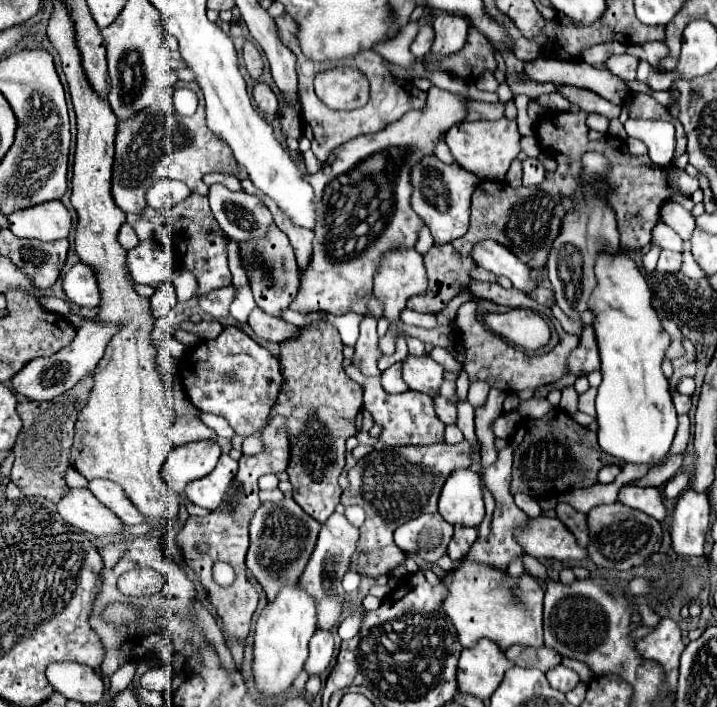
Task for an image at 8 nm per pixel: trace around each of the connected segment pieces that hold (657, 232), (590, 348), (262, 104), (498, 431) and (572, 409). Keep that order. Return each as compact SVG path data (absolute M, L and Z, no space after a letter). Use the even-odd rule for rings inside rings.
M657 224L653 230L651 230L651 236L653 240L661 246L661 248L667 248L667 250L673 250L673 252L681 252L683 250L683 240L679 238L679 234L675 230L671 230L667 224Z
M586 325L583 329L579 340L577 350L573 350L573 354L569 356L569 370L571 374L579 374L579 372L593 372L599 370L599 346L597 346L597 338L592 325Z
M255 82L253 98L255 98L255 102L257 102L257 106L259 106L261 112L265 112L265 114L269 114L269 116L273 116L273 114L279 112L277 96L275 96L275 92L271 90L269 84L265 84L265 82Z
M513 410L513 412L503 412L503 414L493 422L493 426L491 426L495 438L509 438L509 436L515 432L519 420L521 420L521 416L519 416L517 410Z
M567 386L563 388L563 398L561 398L561 408L567 412L567 414L575 414L579 408L577 408L577 402L579 402L579 394L575 392L573 386Z

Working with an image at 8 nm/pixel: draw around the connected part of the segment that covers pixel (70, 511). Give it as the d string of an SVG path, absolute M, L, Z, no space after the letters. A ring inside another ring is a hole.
M69 488L55 506L67 524L93 536L119 534L121 530L119 518L109 508L105 508L87 488Z

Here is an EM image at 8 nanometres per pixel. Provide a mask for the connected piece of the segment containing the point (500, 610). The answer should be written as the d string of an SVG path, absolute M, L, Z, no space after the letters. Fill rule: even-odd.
M467 558L443 576L441 584L447 588L441 610L457 628L463 648L475 646L479 638L493 640L501 650L513 644L543 646L543 588L533 576L511 576L493 564Z

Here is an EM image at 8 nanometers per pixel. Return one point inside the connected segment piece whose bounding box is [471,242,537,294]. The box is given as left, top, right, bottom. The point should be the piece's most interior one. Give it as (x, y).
(496, 259)

